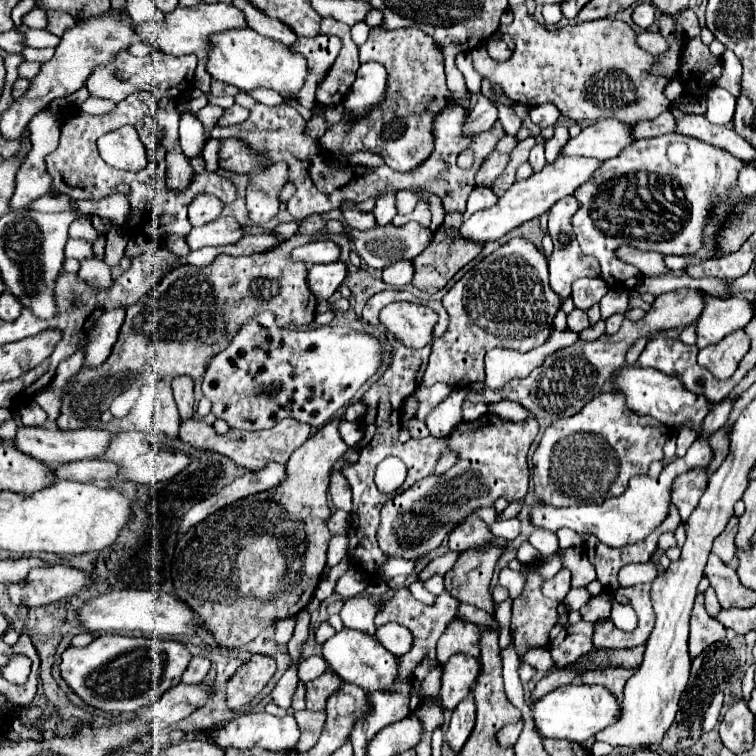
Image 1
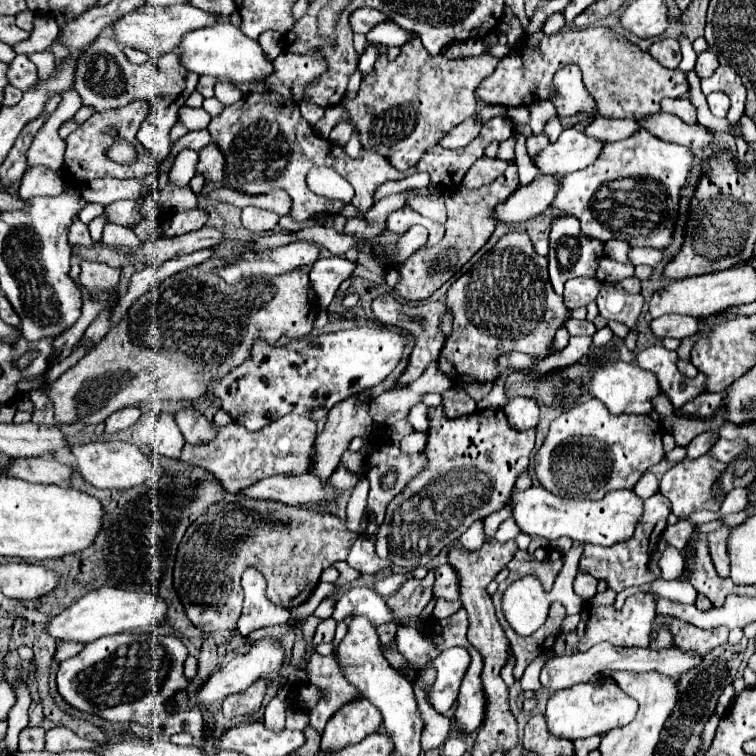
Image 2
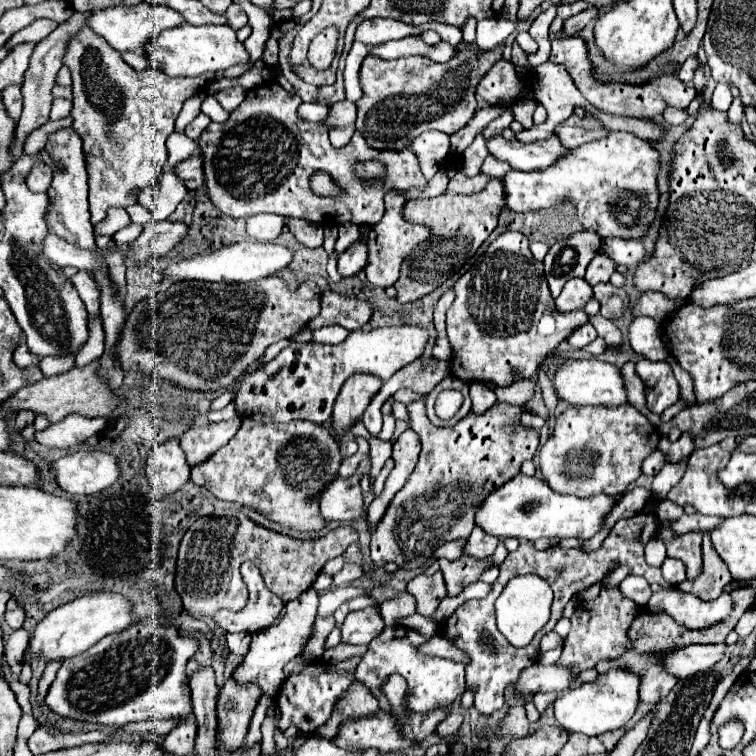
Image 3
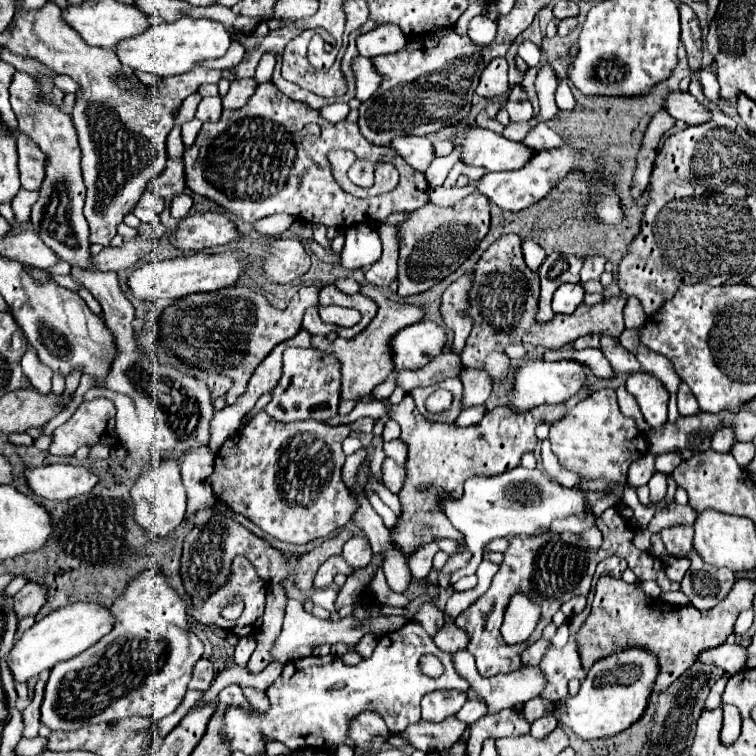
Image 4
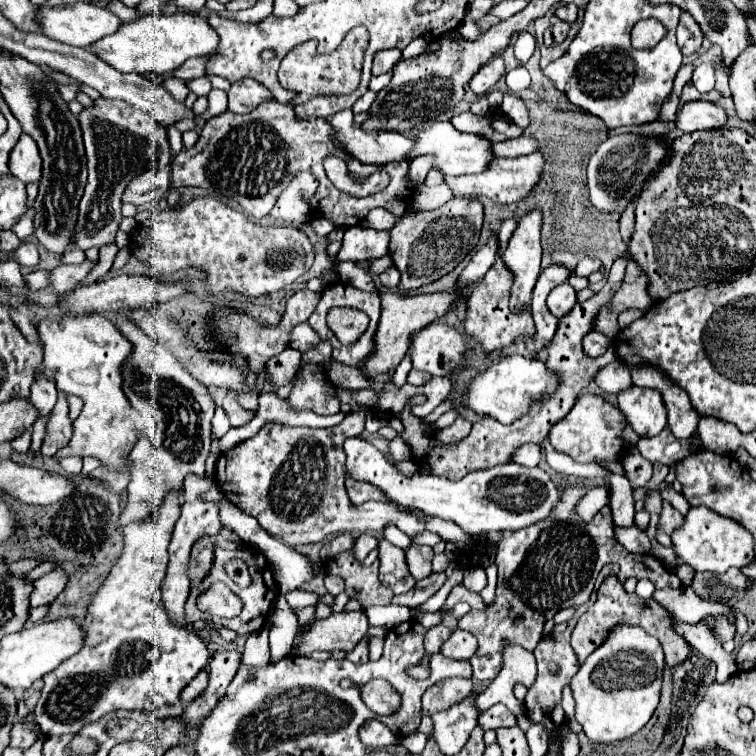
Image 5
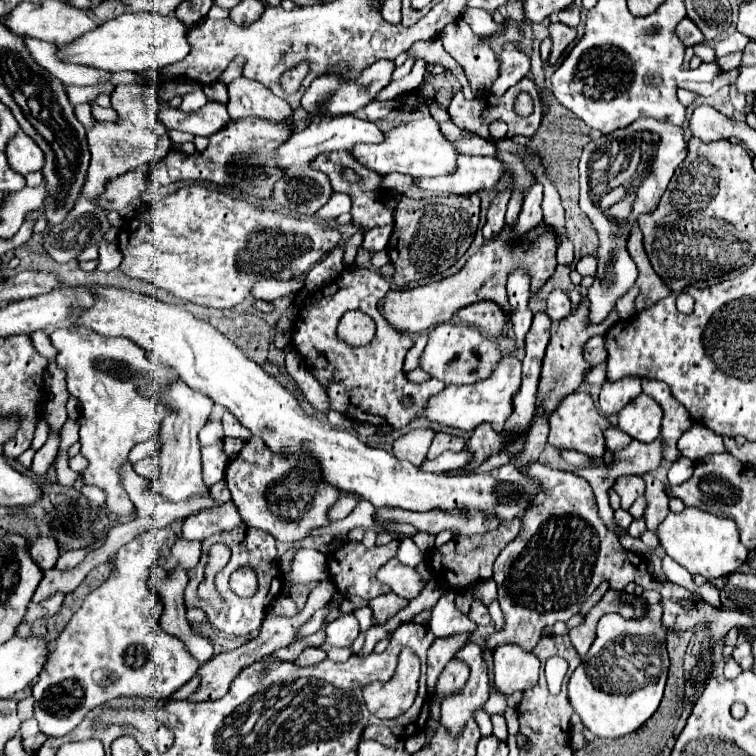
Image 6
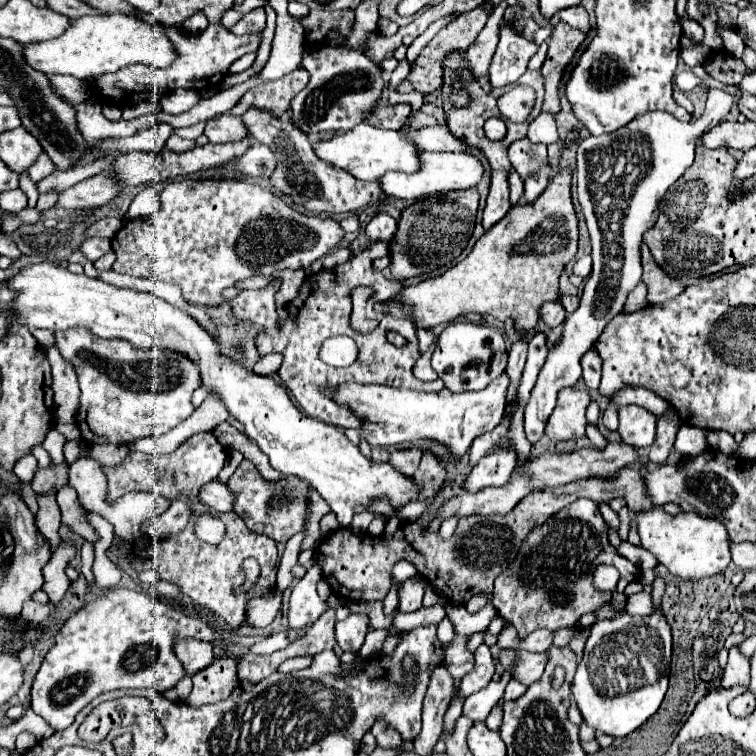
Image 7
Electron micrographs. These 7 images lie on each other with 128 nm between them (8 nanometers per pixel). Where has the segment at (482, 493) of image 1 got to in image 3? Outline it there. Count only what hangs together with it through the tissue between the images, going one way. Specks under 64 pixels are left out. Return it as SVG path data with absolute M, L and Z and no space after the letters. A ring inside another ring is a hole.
M424 402L408 404L408 412L410 412L410 426L420 436L422 452L408 482L404 484L402 490L396 492L384 518L380 520L380 524L376 526L372 534L370 560L374 562L374 568L380 568L384 562L392 560L404 570L420 570L444 542L450 542L456 538L468 538L474 526L476 508L480 508L480 504L496 488L500 488L500 484L506 484L508 480L512 480L512 476L520 472L520 466L524 460L534 458L534 452L540 442L540 434L536 430L524 428L520 424L522 408L518 406L494 404L484 414L470 412L456 426L446 426L446 428L438 428L428 420Z

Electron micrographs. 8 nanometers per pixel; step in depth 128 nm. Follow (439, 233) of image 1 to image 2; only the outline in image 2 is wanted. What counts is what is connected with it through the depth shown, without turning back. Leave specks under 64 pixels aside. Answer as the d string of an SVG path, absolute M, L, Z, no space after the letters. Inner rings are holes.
M512 160L506 172L500 178L496 178L492 184L488 184L486 188L468 190L460 186L460 188L452 188L452 192L444 192L446 208L448 208L444 238L440 240L440 244L422 248L420 252L416 252L416 256L410 256L400 266L400 282L396 284L394 290L410 302L418 302L418 300L432 296L446 280L450 280L488 242L488 238L494 232L492 208L500 200L506 200L514 192L516 186L518 186L518 172L516 172L516 162Z

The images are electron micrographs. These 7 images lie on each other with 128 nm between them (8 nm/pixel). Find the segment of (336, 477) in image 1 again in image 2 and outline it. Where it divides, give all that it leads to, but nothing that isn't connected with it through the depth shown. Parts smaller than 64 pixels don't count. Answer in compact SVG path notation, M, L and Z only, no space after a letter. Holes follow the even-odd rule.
M342 464L334 470L334 474L330 476L330 484L334 486L334 488L340 488L340 490L344 490L344 492L350 492L354 486L356 486L356 482L358 482L358 478L352 474L352 472L348 472Z

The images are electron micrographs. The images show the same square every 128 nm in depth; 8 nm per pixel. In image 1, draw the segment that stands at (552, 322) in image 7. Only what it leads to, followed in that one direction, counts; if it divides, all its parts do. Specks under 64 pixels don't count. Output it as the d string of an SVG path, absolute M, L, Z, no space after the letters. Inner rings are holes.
M600 276L584 278L584 280L576 280L576 284L572 286L572 300L576 308L588 310L594 304L598 304L606 292L608 292L608 284Z

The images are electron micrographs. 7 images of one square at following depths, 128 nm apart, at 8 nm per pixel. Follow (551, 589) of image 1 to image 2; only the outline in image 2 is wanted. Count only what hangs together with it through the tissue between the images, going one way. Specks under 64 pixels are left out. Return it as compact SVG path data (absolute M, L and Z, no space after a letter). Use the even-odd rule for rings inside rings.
M582 546L570 548L564 554L564 566L562 566L560 574L556 576L554 586L550 590L550 598L562 602L566 606L568 614L578 614L578 612L582 612L582 606L584 606L584 600L580 600L580 596L576 596L576 592L572 588L572 582L578 574L580 556L582 556Z

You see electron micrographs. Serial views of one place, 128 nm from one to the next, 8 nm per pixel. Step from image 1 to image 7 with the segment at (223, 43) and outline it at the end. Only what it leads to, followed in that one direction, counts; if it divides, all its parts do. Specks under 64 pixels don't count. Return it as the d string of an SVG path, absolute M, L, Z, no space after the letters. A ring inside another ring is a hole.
M98 14L72 20L68 32L56 40L26 44L24 54L32 68L46 74L68 74L78 80L118 72L130 64L148 64L156 68L170 66L176 60L176 46L162 24L148 24L136 16L126 14Z

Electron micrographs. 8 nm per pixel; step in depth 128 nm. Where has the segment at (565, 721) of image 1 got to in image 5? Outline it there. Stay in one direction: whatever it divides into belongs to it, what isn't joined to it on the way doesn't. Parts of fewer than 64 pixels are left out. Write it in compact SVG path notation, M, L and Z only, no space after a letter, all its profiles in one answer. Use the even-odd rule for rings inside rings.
M616 626L608 640L588 656L572 678L576 720L592 742L616 742L636 734L654 714L660 700L664 654L660 642L636 626ZM610 686L610 688L602 688ZM614 686L614 688L612 688ZM638 686L638 688L616 688Z

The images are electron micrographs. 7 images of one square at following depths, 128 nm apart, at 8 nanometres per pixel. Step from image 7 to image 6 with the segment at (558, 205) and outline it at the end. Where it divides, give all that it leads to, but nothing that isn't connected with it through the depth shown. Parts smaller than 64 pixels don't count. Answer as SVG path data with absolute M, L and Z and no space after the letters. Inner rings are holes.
M544 224L534 228L528 236L524 236L524 240L520 242L518 248L508 246L510 234L512 234L512 228L506 226L494 242L484 244L466 262L466 266L454 276L448 276L434 284L410 288L410 290L390 290L380 305L382 315L398 332L418 334L422 330L428 330L430 326L448 322L454 312L458 312L460 308L464 308L476 300L496 300L504 308L504 312L508 312L506 278L514 268L526 268L530 272L532 294L534 294L546 282L546 278L550 278L554 274L554 268L558 264L556 262L556 248L558 248L556 236Z

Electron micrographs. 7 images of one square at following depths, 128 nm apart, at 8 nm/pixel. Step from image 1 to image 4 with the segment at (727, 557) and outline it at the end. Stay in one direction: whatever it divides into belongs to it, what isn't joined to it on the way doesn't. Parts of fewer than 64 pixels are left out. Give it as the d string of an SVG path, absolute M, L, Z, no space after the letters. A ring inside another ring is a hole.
M700 556L692 558L692 566L680 582L680 590L692 600L692 606L698 610L714 608L734 584L732 572L720 572L714 566L706 564Z

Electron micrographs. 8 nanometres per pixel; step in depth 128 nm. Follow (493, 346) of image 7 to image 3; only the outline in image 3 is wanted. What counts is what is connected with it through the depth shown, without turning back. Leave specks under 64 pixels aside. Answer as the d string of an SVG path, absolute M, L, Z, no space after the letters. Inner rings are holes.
M390 326L370 332L354 330L342 344L292 342L274 360L246 372L234 390L232 404L240 418L256 422L288 422L294 418L324 424L344 382L354 374L372 374L388 380L396 370L414 362L428 340L426 330L416 326Z

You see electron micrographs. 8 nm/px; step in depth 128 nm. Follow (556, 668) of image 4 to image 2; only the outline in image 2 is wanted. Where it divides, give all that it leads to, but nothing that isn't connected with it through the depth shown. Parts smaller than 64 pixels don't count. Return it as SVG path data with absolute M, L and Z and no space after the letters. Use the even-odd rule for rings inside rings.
M642 592L642 594L634 594L630 596L622 610L616 612L614 606L590 606L586 620L578 626L580 632L580 644L578 650L588 650L598 642L610 642L614 646L648 646L650 642L650 630L654 626L654 618L656 618L656 596L650 592Z

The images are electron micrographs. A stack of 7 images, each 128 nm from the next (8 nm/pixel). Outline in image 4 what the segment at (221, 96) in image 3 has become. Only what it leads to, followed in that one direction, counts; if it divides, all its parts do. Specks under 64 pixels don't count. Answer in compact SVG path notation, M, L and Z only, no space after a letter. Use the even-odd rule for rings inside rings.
M252 78L232 80L228 94L222 98L222 106L232 108L232 110L242 108L248 102L248 98L254 94L254 90L256 90L256 82Z

